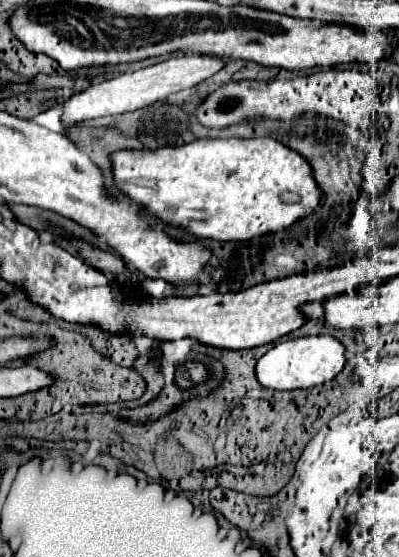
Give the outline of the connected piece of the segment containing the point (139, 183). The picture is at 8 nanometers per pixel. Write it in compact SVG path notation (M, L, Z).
M272 138L196 140L182 148L116 152L114 181L116 188L128 194L134 202L150 208L150 214L156 214L170 224L182 226L196 238L240 242L276 234L314 214L320 204L320 188L312 176L310 162L296 150L290 150Z

